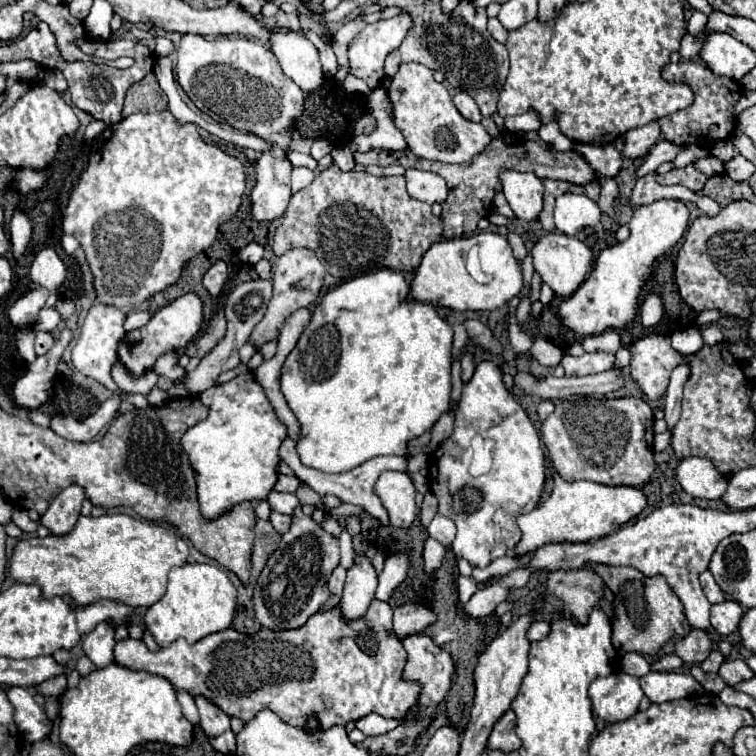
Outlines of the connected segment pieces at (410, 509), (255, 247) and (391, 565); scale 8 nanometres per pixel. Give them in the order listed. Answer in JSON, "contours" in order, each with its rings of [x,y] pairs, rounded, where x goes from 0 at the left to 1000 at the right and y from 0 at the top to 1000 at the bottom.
{"contours":[[[[504,626],[496,642],[496,655],[507,663],[509,673],[515,676],[520,697],[541,697],[549,689],[554,671],[549,668],[549,644],[538,626]]],[[[329,321],[316,332],[316,343],[329,351],[337,351],[340,345],[345,345],[345,340],[348,340],[348,327],[343,321]]],[[[520,731],[512,737],[509,742],[509,753],[501,761],[501,776],[496,790],[504,795],[512,795],[520,784],[520,779],[525,779],[525,774],[530,774],[530,769],[536,769],[541,755],[541,734],[538,731]]]]}

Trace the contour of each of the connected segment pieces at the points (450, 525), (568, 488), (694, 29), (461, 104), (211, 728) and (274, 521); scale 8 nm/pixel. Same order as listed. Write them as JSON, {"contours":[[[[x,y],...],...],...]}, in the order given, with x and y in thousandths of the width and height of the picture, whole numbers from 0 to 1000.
{"contours":[[[[578,679],[575,684],[573,684],[573,689],[567,692],[567,697],[565,697],[565,702],[567,702],[567,708],[573,710],[573,713],[578,713],[583,721],[597,721],[599,718],[599,713],[602,713],[602,692],[594,687],[594,684],[589,684],[589,681],[583,681],[583,679]]],[[[731,626],[731,636],[734,644],[729,657],[713,671],[708,671],[702,679],[689,681],[684,687],[684,694],[692,702],[692,710],[681,724],[684,734],[702,731],[724,718],[745,718],[745,716],[766,718],[766,716],[795,713],[819,700],[821,694],[827,694],[832,687],[843,684],[856,671],[856,657],[848,644],[829,644],[829,642],[808,644],[784,636],[750,639],[737,626]]],[[[917,15],[917,22],[911,25],[909,38],[911,38],[911,44],[922,46],[922,44],[927,44],[927,41],[935,41],[935,38],[933,38],[933,30],[935,30],[935,20],[927,17],[927,15]]],[[[604,123],[602,128],[599,128],[599,136],[602,136],[602,142],[607,144],[607,149],[615,155],[615,157],[620,157],[620,160],[636,160],[636,147],[634,147],[634,142],[631,142],[631,136],[626,134],[626,128],[620,128],[618,123]]],[[[258,922],[258,930],[263,938],[263,959],[269,962],[274,975],[290,975],[292,970],[306,964],[303,948],[290,935],[276,930],[271,922]]],[[[358,676],[358,684],[356,684],[358,694],[369,702],[369,705],[377,705],[385,694],[385,684],[382,681],[374,681],[374,679],[366,679],[366,676]]]]}

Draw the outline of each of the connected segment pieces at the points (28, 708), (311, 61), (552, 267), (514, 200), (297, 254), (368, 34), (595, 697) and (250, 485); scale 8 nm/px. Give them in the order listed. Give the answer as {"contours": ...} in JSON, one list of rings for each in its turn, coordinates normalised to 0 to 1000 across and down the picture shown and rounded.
{"contours":[[[[15,909],[9,922],[20,935],[20,956],[33,980],[46,983],[67,970],[67,951],[30,909]]],[[[358,36],[358,67],[364,70],[374,97],[385,102],[401,120],[417,120],[427,110],[427,91],[419,62],[398,38]]],[[[734,306],[734,308],[724,308],[708,321],[705,351],[708,351],[708,358],[716,364],[718,374],[724,374],[734,385],[734,390],[747,396],[747,393],[755,393],[766,382],[766,377],[774,372],[774,366],[779,364],[784,353],[784,335],[763,313],[753,313],[753,311]]],[[[679,224],[663,226],[660,239],[681,284],[694,295],[708,292],[718,274],[718,239],[705,226],[689,229]]],[[[390,327],[390,329],[382,329],[377,337],[372,337],[361,356],[361,396],[356,398],[348,425],[337,430],[329,451],[335,451],[340,459],[345,459],[351,451],[366,448],[369,435],[377,427],[377,422],[388,411],[393,411],[398,406],[409,406],[422,393],[425,380],[427,380],[427,366],[430,366],[430,353],[425,351],[425,345],[419,343],[419,337],[411,329]]],[[[530,17],[485,33],[462,57],[464,99],[480,104],[491,118],[507,104],[507,81],[515,67],[525,65],[544,36],[544,22]]],[[[808,890],[803,896],[790,896],[779,906],[779,922],[784,940],[803,956],[827,954],[843,943],[851,914],[845,898],[829,890]]],[[[335,493],[316,496],[298,509],[284,509],[266,520],[276,538],[276,552],[253,565],[239,589],[261,626],[261,652],[271,687],[284,687],[319,663],[345,663],[361,649],[369,628],[369,591],[380,578],[377,560],[364,549],[351,517]]]]}

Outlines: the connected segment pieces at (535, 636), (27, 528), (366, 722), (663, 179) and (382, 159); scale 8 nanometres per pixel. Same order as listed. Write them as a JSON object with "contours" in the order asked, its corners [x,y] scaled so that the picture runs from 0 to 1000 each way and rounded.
{"contours":[[[[708,821],[708,824],[697,832],[700,848],[713,848],[713,845],[718,845],[724,837],[726,837],[726,824],[718,824],[718,821]]],[[[20,673],[20,676],[17,676],[17,692],[20,692],[28,702],[33,702],[33,705],[44,705],[44,702],[52,697],[52,692],[46,692],[46,689],[41,689],[41,687],[36,684],[36,676],[33,676],[33,673]]],[[[491,943],[491,946],[470,954],[470,962],[475,967],[480,967],[483,972],[509,972],[509,970],[520,967],[522,962],[528,962],[533,956],[536,954],[530,954],[530,951],[509,951],[504,946],[499,946],[499,943]]],[[[909,218],[903,224],[888,224],[880,231],[869,231],[869,242],[874,245],[903,245],[914,253],[927,253],[933,247],[935,231],[927,229],[919,218]]],[[[491,197],[485,202],[470,202],[470,213],[480,218],[512,218],[512,200]]]]}

